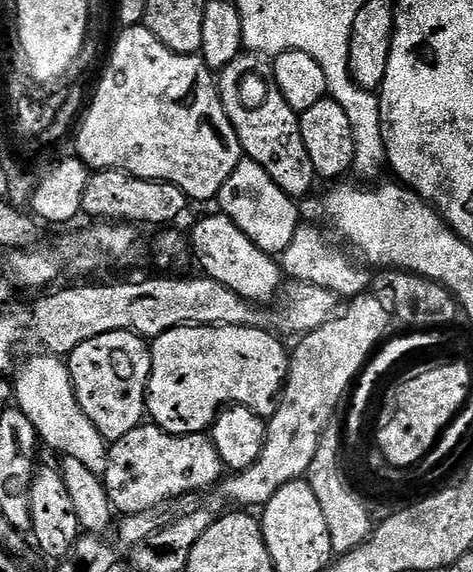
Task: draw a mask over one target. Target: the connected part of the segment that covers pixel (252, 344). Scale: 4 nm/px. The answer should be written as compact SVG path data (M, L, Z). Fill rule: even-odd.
M172 328L152 341L153 369L147 389L147 416L172 436L196 436L212 429L217 413L226 406L250 408L256 416L275 414L281 389L289 376L290 353L274 333L263 328Z

